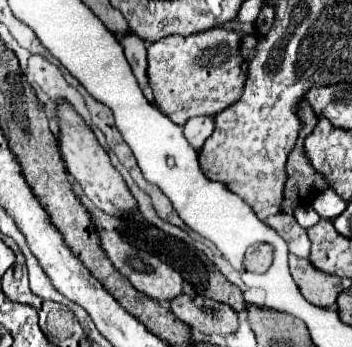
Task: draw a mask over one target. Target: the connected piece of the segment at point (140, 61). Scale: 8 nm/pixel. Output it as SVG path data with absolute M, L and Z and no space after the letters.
M126 35L126 39L120 39L122 47L124 47L124 53L126 53L126 59L142 87L142 93L144 97L154 103L154 97L152 97L152 89L150 89L150 83L148 83L148 75L146 75L146 69L148 69L148 59L146 59L146 47L142 43L140 37L136 35Z

